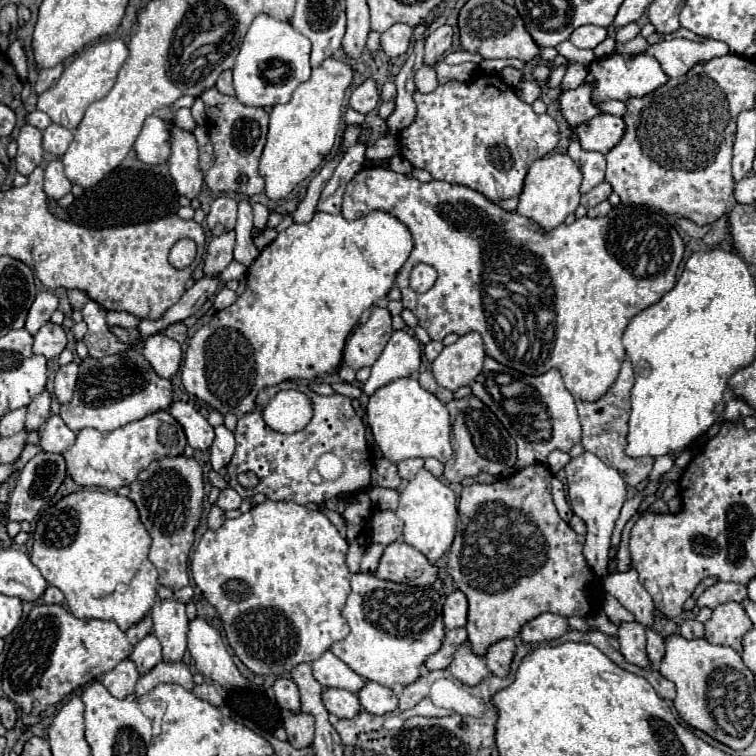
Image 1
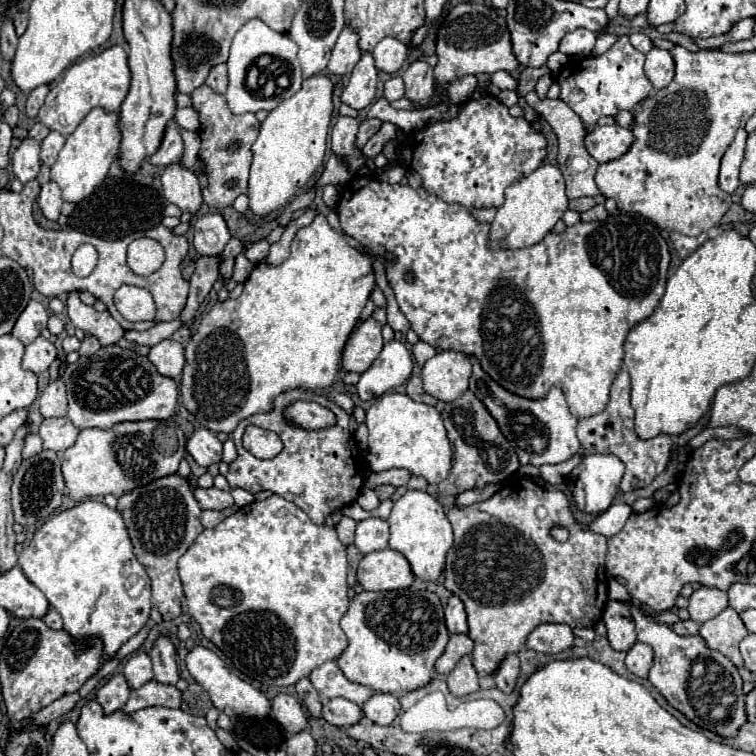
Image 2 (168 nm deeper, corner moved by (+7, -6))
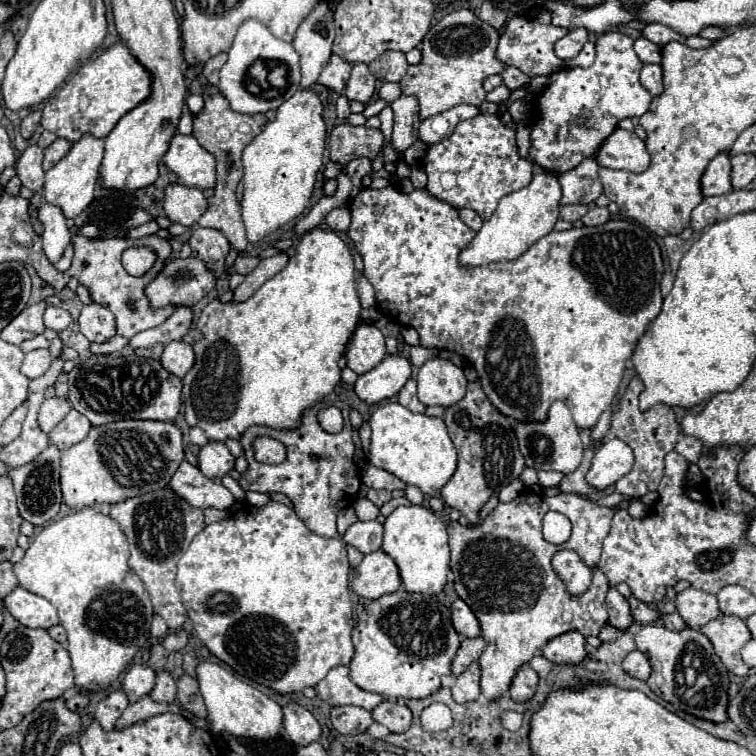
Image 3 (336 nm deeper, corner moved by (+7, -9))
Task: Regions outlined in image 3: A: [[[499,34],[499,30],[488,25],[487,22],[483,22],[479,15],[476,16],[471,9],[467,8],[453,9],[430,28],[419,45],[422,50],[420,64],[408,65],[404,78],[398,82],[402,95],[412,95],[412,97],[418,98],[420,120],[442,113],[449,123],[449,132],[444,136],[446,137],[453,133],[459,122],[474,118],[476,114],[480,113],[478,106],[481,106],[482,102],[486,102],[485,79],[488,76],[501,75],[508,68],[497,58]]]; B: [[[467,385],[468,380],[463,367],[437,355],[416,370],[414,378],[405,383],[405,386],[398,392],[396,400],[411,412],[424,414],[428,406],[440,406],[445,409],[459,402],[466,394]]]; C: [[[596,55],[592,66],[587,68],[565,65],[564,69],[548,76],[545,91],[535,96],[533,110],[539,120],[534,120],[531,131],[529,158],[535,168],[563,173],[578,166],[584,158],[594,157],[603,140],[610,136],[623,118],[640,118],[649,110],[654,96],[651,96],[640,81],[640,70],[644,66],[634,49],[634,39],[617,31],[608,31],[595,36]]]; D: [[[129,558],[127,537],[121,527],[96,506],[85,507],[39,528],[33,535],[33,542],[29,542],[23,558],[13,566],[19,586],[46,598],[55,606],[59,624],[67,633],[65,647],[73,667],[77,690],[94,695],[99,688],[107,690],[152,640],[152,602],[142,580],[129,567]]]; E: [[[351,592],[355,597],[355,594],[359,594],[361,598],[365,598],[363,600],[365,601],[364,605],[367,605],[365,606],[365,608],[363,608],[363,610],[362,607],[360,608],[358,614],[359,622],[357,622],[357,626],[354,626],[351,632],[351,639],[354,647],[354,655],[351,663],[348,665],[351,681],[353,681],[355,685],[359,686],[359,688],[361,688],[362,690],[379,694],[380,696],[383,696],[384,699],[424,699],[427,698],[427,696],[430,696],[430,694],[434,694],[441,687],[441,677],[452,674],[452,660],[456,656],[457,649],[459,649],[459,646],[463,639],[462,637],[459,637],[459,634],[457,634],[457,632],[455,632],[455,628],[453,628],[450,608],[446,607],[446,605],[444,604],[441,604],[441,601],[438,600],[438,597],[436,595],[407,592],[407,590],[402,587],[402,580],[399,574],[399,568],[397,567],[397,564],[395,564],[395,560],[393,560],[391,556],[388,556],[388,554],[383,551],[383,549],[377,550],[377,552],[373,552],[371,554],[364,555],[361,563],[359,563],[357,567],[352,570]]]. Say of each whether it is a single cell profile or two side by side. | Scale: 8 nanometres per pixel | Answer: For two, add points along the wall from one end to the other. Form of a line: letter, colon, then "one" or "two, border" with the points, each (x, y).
A: two, border (477, 107), (471, 103), (459, 103), (442, 113)
B: two, border (414, 376), (417, 388), (416, 396), (425, 407)
C: one
D: one
E: two, border (401, 586), (395, 591), (384, 593), (365, 602)

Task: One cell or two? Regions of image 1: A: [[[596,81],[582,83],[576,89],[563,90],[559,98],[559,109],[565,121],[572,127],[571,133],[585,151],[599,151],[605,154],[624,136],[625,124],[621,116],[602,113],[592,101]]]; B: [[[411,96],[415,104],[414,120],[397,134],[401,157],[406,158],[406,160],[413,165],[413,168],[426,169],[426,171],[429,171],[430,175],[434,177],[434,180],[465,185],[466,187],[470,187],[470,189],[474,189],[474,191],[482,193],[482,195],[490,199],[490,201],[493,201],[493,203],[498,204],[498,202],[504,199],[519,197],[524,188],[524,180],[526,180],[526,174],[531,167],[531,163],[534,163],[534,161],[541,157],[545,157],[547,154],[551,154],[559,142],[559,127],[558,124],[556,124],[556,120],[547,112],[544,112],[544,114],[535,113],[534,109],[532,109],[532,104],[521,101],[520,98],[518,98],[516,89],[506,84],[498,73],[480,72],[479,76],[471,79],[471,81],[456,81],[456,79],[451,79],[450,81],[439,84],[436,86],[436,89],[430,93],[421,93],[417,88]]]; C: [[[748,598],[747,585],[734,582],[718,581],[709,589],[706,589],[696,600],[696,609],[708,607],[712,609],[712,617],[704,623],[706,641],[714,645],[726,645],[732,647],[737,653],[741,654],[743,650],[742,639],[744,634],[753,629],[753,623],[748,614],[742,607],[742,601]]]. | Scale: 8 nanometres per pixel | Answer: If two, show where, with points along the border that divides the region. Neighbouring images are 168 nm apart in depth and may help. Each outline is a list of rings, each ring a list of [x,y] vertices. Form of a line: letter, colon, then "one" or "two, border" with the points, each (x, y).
A: two, border (600, 113), (580, 124), (576, 124), (572, 128)
B: one
C: two, border (741, 603), (734, 601), (722, 602), (712, 609)

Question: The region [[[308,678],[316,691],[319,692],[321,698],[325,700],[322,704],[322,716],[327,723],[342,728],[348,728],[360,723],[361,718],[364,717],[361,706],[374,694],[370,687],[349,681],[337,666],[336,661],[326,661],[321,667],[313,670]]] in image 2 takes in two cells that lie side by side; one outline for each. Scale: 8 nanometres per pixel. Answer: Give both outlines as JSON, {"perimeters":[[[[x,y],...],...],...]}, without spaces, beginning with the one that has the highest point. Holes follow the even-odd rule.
{"perimeters":[[[[326,661],[308,677],[322,699],[344,697],[356,705],[364,705],[374,694],[370,687],[349,681],[336,661]]],[[[337,697],[323,701],[322,716],[331,725],[348,728],[360,723],[364,713],[360,705],[348,701],[344,697]]]]}

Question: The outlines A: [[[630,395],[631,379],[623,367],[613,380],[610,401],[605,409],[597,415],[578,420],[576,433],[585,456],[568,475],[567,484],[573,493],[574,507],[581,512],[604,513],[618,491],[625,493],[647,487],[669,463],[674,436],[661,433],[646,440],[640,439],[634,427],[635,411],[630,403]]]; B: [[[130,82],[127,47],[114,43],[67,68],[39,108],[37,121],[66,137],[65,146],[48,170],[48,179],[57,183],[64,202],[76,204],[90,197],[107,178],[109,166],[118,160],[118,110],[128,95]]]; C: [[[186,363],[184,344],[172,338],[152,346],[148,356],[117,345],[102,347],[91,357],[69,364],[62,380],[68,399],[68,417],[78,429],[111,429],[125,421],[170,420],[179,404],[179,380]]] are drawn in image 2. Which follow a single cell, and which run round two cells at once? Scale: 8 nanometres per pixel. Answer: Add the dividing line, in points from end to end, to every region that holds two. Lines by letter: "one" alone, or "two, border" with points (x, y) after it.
A: two, border (585, 455), (611, 452), (618, 457), (624, 465), (624, 472), (617, 487), (619, 490)
B: two, border (117, 112), (107, 112), (99, 107), (93, 108), (66, 137)
C: two, border (148, 356), (150, 362), (159, 372), (178, 381)

